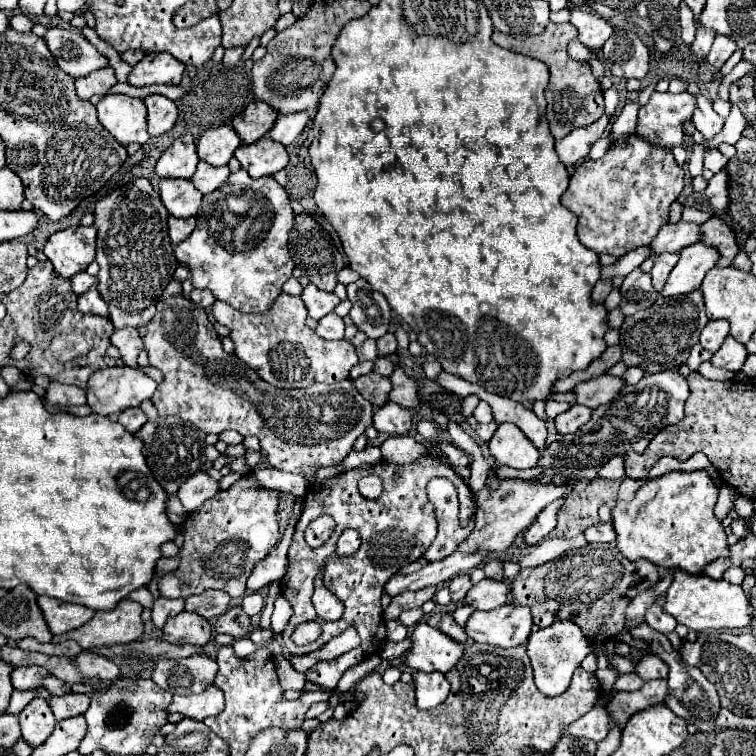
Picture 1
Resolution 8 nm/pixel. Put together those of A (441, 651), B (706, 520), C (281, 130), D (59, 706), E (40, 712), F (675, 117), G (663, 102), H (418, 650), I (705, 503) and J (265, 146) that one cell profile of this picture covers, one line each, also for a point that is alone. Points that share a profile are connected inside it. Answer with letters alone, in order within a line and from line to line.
A H
B I
C
D
E
F G
J

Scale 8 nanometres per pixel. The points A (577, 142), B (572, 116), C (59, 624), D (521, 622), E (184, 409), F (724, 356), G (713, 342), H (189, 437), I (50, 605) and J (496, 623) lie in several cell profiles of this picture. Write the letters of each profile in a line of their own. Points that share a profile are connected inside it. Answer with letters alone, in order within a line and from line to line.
A
B
C I
D J
E
F
G
H

